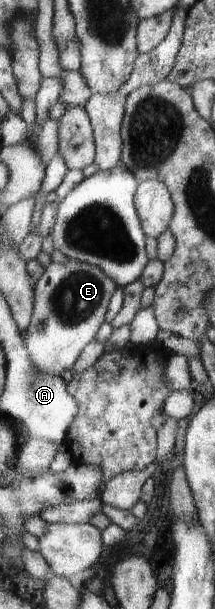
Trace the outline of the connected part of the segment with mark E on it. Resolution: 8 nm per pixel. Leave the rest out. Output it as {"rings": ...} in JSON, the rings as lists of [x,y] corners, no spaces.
{"rings":[[[69,259],[67,263],[52,262],[36,285],[33,321],[25,335],[36,367],[42,373],[60,375],[76,367],[86,345],[98,338],[107,322],[112,298],[119,285],[102,267]]]}

